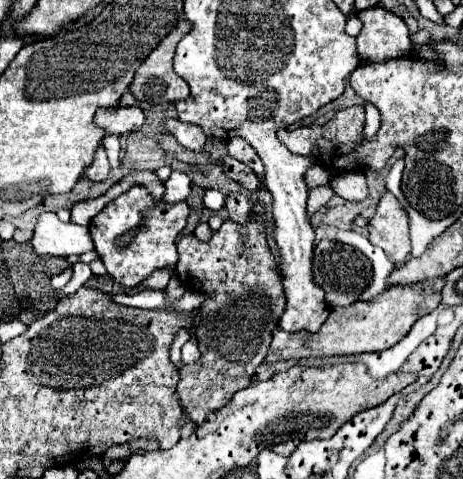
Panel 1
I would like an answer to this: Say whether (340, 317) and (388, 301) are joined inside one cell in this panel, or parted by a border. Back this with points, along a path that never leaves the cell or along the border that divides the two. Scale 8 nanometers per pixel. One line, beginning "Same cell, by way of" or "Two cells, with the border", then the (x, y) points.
Same cell, by way of (363, 324)

